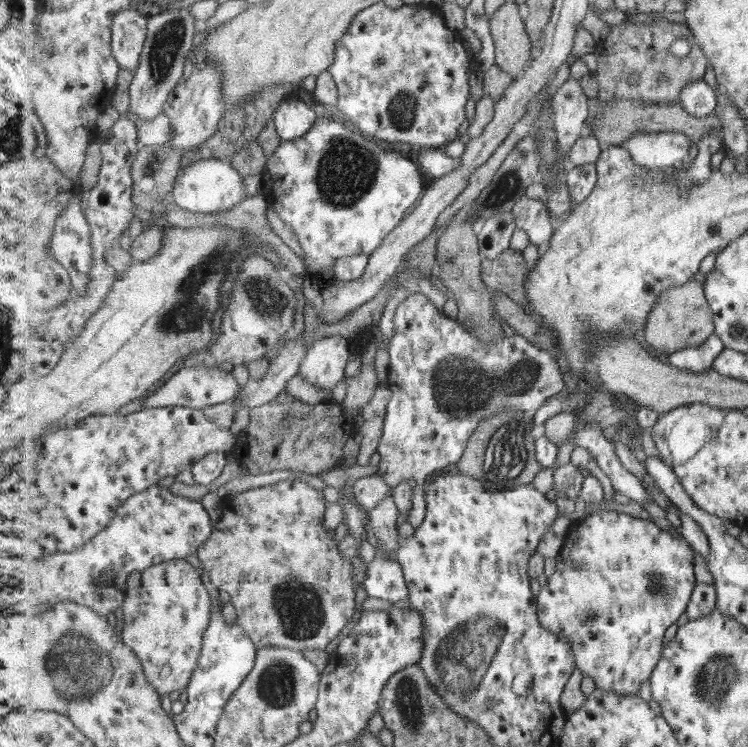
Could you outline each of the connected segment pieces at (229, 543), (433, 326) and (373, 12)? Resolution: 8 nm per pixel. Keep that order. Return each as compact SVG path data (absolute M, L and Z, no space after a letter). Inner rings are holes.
M295 477L255 487L227 497L225 517L214 526L211 537L197 557L208 573L211 585L226 591L236 610L239 623L259 649L285 647L303 651L324 649L337 640L355 612L353 564L343 557L341 540L333 538L332 528L322 525L327 507L325 494ZM225 523L231 528L223 529Z
M413 293L406 298L395 311L394 316L394 335L391 337L390 346L390 364L388 367L388 374L386 384L393 391L388 406L386 407L386 413L384 415L383 436L380 438L379 454L381 456L379 462L379 470L377 475L383 477L391 486L395 488L400 482L411 480L418 484L423 484L425 478L435 472L435 470L444 470L451 464L458 464L461 457L466 451L470 438L475 434L477 427L488 418L497 416L500 412L506 410L537 410L541 408L551 396L559 394L563 388L565 388L565 382L563 382L563 374L561 374L561 368L557 364L557 357L555 357L549 350L542 349L541 347L534 346L524 338L522 334L515 333L513 336L503 338L503 340L495 340L491 344L485 344L481 342L479 337L470 330L465 328L462 322L457 319L449 318L443 315L443 311L425 294L425 293Z
M381 2L362 10L354 18L351 26L347 29L346 35L339 39L335 52L335 63L328 70L339 90L339 103L336 107L337 112L343 112L345 114L343 118L355 124L362 134L367 134L382 144L400 143L414 148L443 148L447 146L459 138L459 128L461 128L461 124L467 119L467 104L469 104L469 96L471 96L471 86L469 86L471 58L469 58L469 50L465 50L465 46L463 46L463 41L459 40L459 36L453 30L447 28L445 19L437 10L431 9L431 7L424 5L424 3L408 3L403 4L397 9L391 9Z

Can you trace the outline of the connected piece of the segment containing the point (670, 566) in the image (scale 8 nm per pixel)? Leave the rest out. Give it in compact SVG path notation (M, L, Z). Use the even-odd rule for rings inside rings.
M604 510L575 522L575 530L566 534L556 570L538 596L538 618L543 627L560 633L571 644L576 668L591 676L597 689L638 694L641 683L650 681L662 657L667 628L673 626L688 610L697 586L695 548L679 532L663 531L659 522L635 518L635 514Z

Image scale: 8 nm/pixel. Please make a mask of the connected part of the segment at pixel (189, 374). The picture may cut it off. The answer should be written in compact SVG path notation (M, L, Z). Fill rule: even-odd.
M183 366L171 375L163 386L146 398L144 408L191 407L205 409L208 406L233 401L239 390L240 384L231 372L223 371L219 367Z

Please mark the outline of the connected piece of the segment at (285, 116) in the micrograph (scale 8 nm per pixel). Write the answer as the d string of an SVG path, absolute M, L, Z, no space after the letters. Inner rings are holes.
M301 100L283 101L274 114L274 122L282 141L302 138L312 130L315 120L315 110Z

